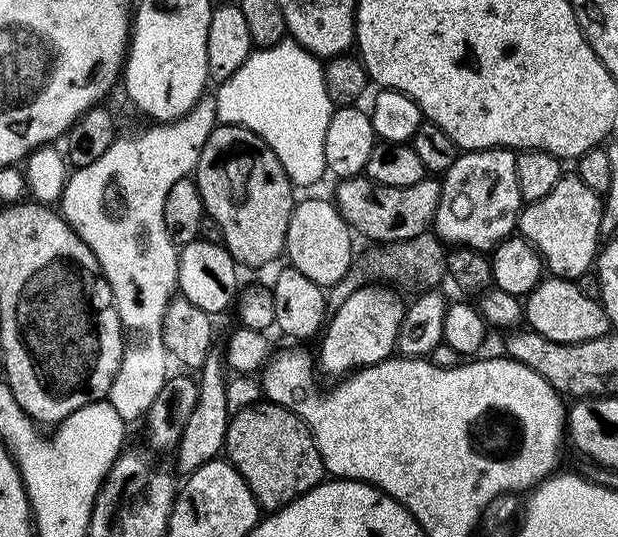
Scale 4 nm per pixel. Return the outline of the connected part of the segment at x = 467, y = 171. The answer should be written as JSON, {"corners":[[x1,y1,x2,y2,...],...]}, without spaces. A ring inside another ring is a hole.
{"corners":[[470,149,458,155,455,163,451,163,451,167,440,178,441,198,432,223,437,237,446,246,492,251,500,241,514,236,523,208,519,175,515,175,516,162,517,153,511,149]]}

